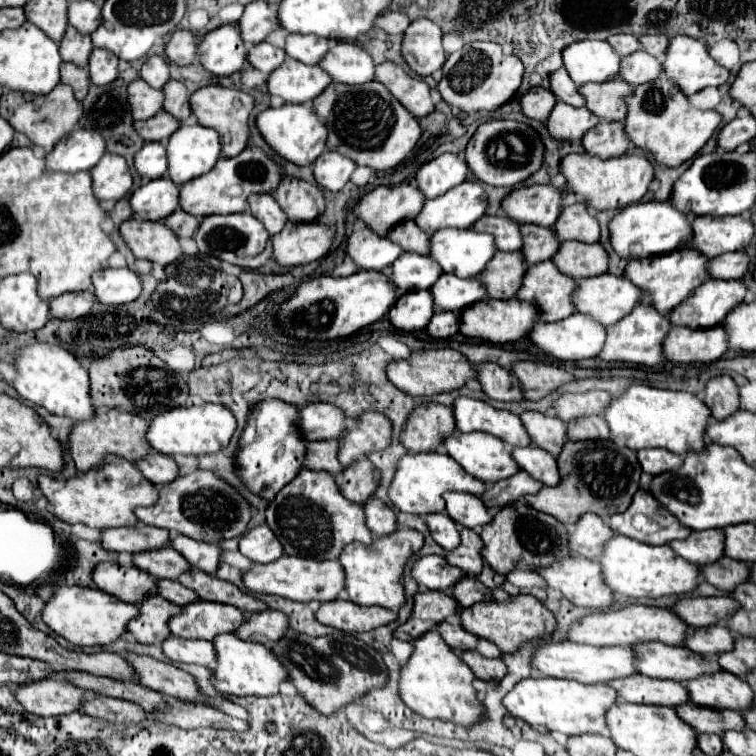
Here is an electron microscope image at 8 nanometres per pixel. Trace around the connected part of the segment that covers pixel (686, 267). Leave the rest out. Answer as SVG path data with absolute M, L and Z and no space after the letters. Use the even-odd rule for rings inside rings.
M677 249L665 255L629 261L623 271L623 277L643 291L645 303L653 305L661 315L669 315L671 309L675 309L685 297L689 297L689 293L693 293L693 289L697 289L697 285L701 285L701 281L709 279L709 275L705 273L705 263L707 257L699 251Z

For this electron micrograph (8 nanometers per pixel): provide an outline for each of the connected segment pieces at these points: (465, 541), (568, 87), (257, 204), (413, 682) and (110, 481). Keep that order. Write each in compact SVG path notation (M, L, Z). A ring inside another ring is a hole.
M461 529L461 545L453 551L447 553L447 561L449 565L455 565L459 569L463 569L469 575L479 575L483 569L483 557L481 557L481 549L483 549L483 541L479 535L475 535L471 529Z
M557 69L553 73L549 73L549 81L551 81L551 93L557 97L557 101L563 101L571 107L583 107L585 99L577 93L577 85L573 85L573 81L569 81L569 75L565 73L565 69Z
M269 193L251 195L249 197L249 213L253 213L253 217L257 217L271 235L279 233L287 223L285 213L281 211L277 201Z
M435 629L421 635L417 641L413 641L413 645L415 653L407 661L407 665L401 667L399 679L399 691L405 705L423 717L449 721L461 727L481 723L485 719L485 707L473 687L473 681L477 677L469 669L469 665L465 665L463 659L453 649L449 649L449 645Z
M107 457L101 467L95 467L67 481L41 475L39 487L61 521L83 523L95 529L137 527L139 519L135 517L135 509L139 505L153 505L153 501L159 499L159 491L155 489L155 485L151 481L145 481L137 465L125 461L123 457Z

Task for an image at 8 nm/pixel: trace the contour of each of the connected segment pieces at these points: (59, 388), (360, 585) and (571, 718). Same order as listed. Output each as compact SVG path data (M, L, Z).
M33 343L27 345L17 357L17 377L13 381L19 397L35 405L45 407L53 415L71 417L73 421L87 421L95 417L95 409L89 395L89 373L77 363L77 359L59 345Z
M397 529L393 535L375 539L373 545L349 543L339 561L347 573L347 593L357 605L379 605L391 611L399 611L405 605L405 589L401 583L405 563L423 547L425 539L415 529Z
M529 677L519 681L503 699L503 705L513 717L527 721L529 725L543 725L553 733L583 735L583 733L605 733L605 713L613 707L617 693L609 685L583 685L569 679L553 677Z

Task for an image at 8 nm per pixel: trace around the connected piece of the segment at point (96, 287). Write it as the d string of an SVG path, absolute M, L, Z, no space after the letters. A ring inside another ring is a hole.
M103 269L93 273L93 295L99 303L121 305L135 301L141 295L141 279L135 271L123 269Z

